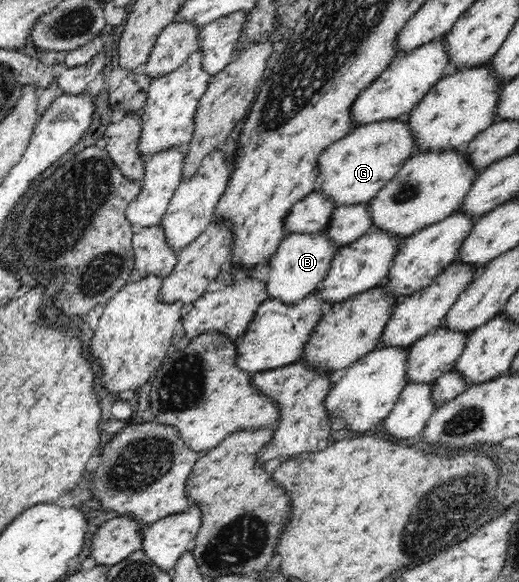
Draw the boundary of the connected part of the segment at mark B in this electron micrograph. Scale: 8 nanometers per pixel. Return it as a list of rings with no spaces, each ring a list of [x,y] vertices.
[[[325,229],[319,233],[291,233],[286,236],[273,254],[269,265],[271,277],[265,282],[269,297],[292,304],[315,292],[319,288],[319,283],[329,275],[337,249],[334,239]]]

